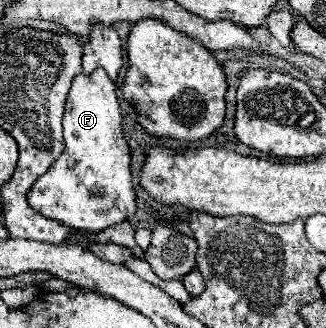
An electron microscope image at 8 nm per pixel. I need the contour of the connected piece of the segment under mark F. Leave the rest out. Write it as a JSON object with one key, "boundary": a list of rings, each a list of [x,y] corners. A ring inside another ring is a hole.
{"boundary":[[[98,68],[90,76],[76,76],[72,88],[66,98],[66,112],[64,112],[64,142],[66,148],[60,158],[42,174],[32,190],[28,192],[28,204],[46,218],[58,220],[66,226],[72,226],[82,232],[102,232],[110,226],[126,222],[136,214],[136,192],[132,182],[132,166],[130,166],[130,146],[124,138],[122,128],[122,110],[116,98],[116,84],[110,82],[106,72]]]}

